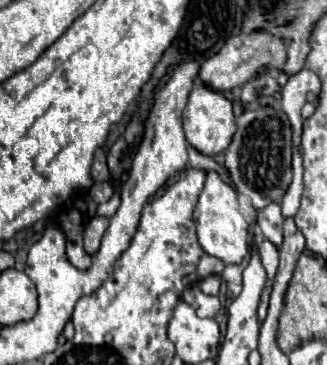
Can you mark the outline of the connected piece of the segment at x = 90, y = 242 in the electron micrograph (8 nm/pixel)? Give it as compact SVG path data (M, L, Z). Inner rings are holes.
M94 216L88 220L88 228L84 228L84 250L88 254L94 254L98 250L104 230L108 228L108 222L110 220L106 216Z

